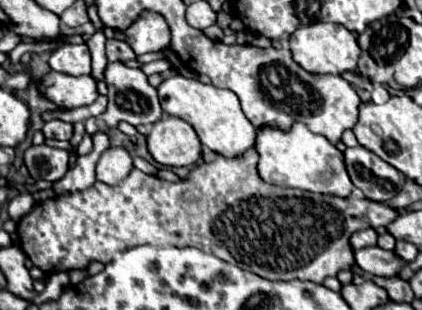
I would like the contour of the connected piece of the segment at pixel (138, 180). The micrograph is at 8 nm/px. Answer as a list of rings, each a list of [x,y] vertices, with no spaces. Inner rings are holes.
[[[254,149],[238,157],[222,157],[218,155],[210,163],[202,163],[194,167],[186,179],[178,183],[170,183],[158,179],[156,175],[146,175],[138,169],[132,169],[130,175],[118,185],[106,185],[96,181],[86,191],[76,191],[68,195],[56,195],[42,203],[36,203],[34,209],[18,221],[18,237],[20,247],[28,255],[28,259],[44,269],[46,273],[70,271],[70,269],[86,269],[90,261],[110,263],[118,251],[126,251],[138,245],[174,245],[174,247],[196,247],[206,253],[214,253],[218,259],[228,261],[240,269],[252,271],[264,279],[280,279],[280,281],[312,281],[322,283],[324,277],[336,275],[340,269],[348,269],[352,259],[350,235],[366,229],[366,227],[384,227],[392,219],[396,219],[398,211],[390,209],[384,203],[356,199],[356,197],[334,197],[334,195],[318,195],[310,191],[298,189],[282,189],[278,187],[276,201],[276,185],[264,183],[256,173],[258,155]]]

